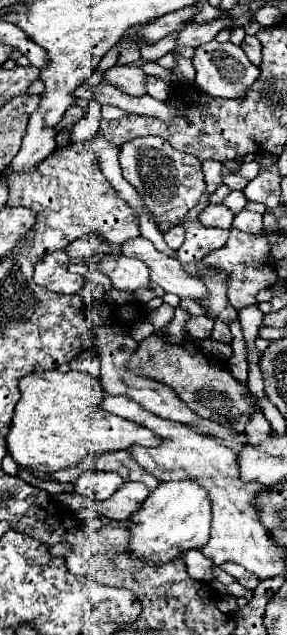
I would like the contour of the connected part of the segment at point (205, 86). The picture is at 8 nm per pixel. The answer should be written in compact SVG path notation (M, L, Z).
M232 42L202 44L200 48L196 48L192 64L196 68L196 88L200 92L206 92L210 96L220 96L220 98L244 98L248 88L260 76L260 70L254 64L250 64L242 48L234 46Z

